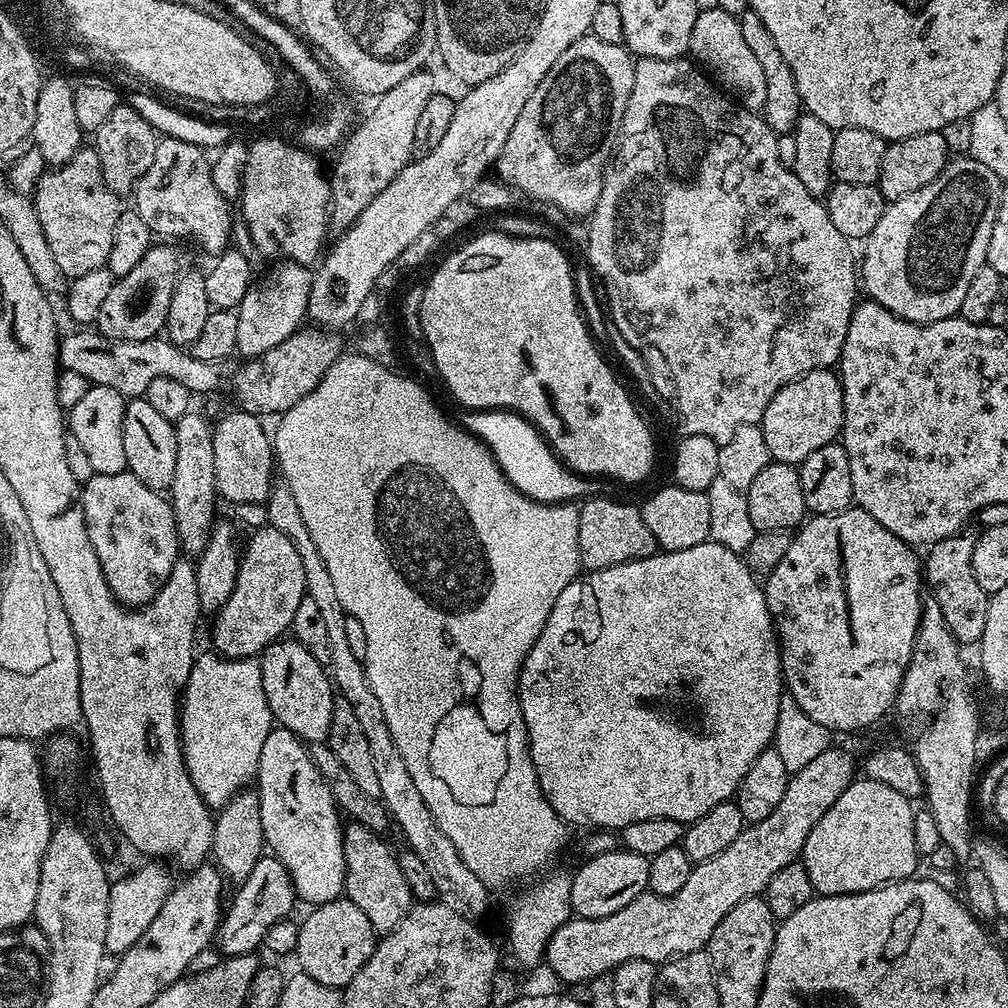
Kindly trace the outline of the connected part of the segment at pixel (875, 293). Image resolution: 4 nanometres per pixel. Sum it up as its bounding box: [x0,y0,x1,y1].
[858,154,1002,324]

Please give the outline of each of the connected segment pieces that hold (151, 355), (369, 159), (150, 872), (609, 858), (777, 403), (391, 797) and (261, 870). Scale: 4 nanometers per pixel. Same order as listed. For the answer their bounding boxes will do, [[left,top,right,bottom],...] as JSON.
[[58,330,224,398],[328,70,433,229],[105,862,174,954],[570,850,649,919],[759,368,844,466],[266,482,488,918],[214,854,298,957]]

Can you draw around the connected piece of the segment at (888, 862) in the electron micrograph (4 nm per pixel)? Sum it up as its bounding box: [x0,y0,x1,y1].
[802,778,918,896]

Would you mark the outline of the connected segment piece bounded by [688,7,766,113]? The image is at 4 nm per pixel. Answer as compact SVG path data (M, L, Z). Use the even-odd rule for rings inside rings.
M718 7L697 11L694 30L690 30L690 46L688 47L688 52L690 53L691 59L725 93L730 94L731 99L737 101L741 108L745 108L754 113L759 113L763 109L764 103L766 102L766 77L763 74L762 65L758 63L758 58L754 58L749 44L746 43L746 37L742 35L742 26L737 17L731 16L726 10Z

